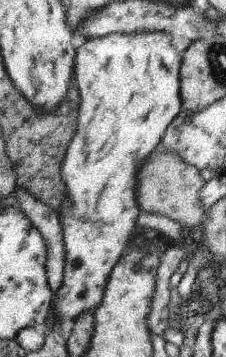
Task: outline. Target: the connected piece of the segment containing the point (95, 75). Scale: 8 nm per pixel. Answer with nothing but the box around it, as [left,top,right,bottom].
[53,32,183,321]

